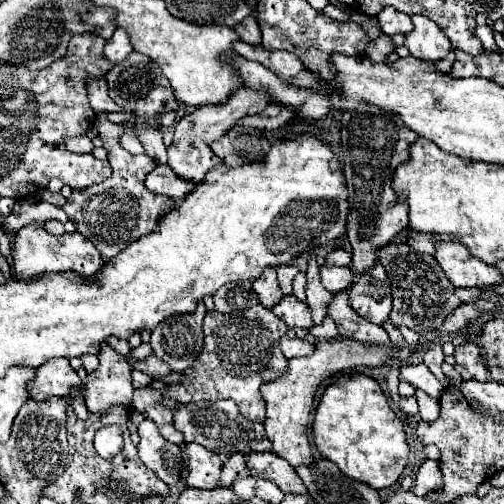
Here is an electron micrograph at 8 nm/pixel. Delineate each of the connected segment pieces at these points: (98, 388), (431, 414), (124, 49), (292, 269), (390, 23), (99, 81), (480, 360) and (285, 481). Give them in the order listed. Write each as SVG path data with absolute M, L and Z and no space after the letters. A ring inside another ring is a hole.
M108 342L102 344L98 360L98 368L94 372L88 372L88 380L82 386L88 410L102 414L114 404L130 406L134 388L130 380L132 366L128 360L124 356L118 356L118 352L112 350Z
M416 390L416 392L414 392L414 398L418 400L422 420L430 422L430 420L436 420L436 418L438 418L440 404L438 404L438 400L436 400L436 398L430 398L430 396L428 396L426 392L422 392L422 390Z
M116 28L114 36L106 42L106 48L104 48L106 58L112 60L114 64L118 64L118 62L122 62L130 52L132 52L130 36L128 36L126 32L122 32L122 28Z
M282 265L277 268L278 284L280 284L280 290L284 296L292 294L292 280L299 272L299 269L292 265Z
M386 6L380 14L378 14L378 24L382 28L384 34L394 36L394 34L408 34L412 30L412 20L410 16L398 12L392 6Z
M88 78L86 88L94 112L118 112L118 106L108 96L108 84L104 78Z
M468 340L468 342L460 344L460 346L456 346L454 358L456 358L456 364L464 366L472 374L474 380L478 380L478 382L486 382L488 380L486 362L484 362L484 356L482 356L478 344Z
M252 452L244 460L250 470L250 476L274 482L284 494L306 492L306 486L302 484L296 470L290 464L286 464L286 460L276 456L274 452Z

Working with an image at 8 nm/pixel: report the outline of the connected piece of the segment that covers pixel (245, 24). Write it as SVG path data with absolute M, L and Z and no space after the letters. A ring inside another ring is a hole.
M254 14L246 16L246 20L242 20L240 24L236 24L236 26L234 26L234 32L236 32L246 44L260 46L260 42L262 42L260 28L258 28L258 20L256 20Z

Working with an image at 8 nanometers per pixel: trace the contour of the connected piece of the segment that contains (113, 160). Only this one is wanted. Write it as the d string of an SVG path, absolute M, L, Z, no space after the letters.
M96 114L94 128L98 130L98 136L104 140L104 146L110 152L108 162L112 166L112 176L96 186L72 190L62 208L74 222L76 230L100 250L104 260L108 260L140 236L150 234L160 222L162 214L174 208L174 200L170 200L168 196L158 196L144 186L144 178L156 168L156 162L148 154L134 156L118 146L118 136L124 130L122 124L112 124L106 114Z

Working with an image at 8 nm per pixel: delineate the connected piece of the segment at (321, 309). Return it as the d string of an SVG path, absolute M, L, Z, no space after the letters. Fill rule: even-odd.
M310 251L308 260L308 270L306 270L306 303L312 312L314 324L320 324L322 318L326 316L326 308L330 304L333 295L325 290L320 281L318 263L313 251Z

